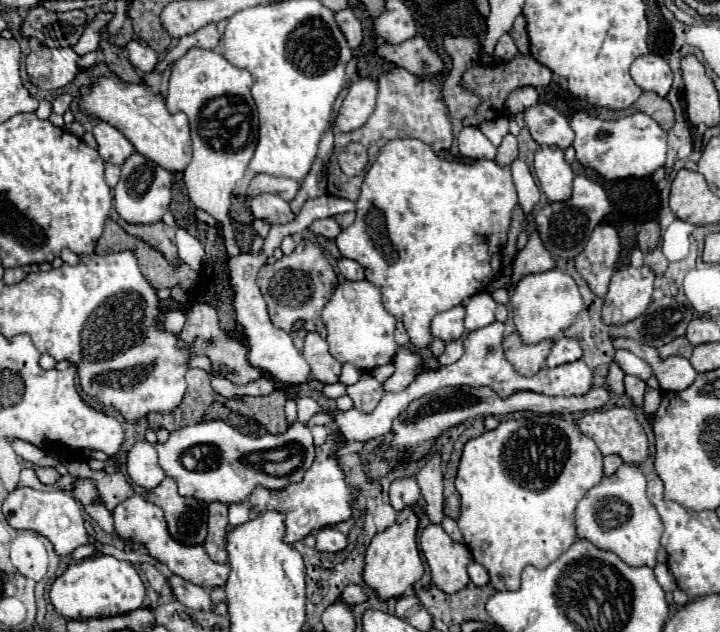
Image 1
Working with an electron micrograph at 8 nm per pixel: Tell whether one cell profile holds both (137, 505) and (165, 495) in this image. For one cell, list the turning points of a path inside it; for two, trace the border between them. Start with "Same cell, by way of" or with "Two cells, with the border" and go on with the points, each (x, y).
Two cells, with the border (144, 491), (146, 498), (164, 511), (168, 532), (176, 542), (188, 546), (204, 545)

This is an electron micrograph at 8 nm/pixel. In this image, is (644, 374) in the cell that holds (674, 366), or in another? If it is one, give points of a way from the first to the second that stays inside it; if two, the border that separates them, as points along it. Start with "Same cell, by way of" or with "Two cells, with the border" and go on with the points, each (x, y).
Two cells, with the border (617, 349), (629, 350), (630, 352), (636, 354), (636, 356), (642, 358), (644, 362), (647, 362), (650, 365), (653, 375)

